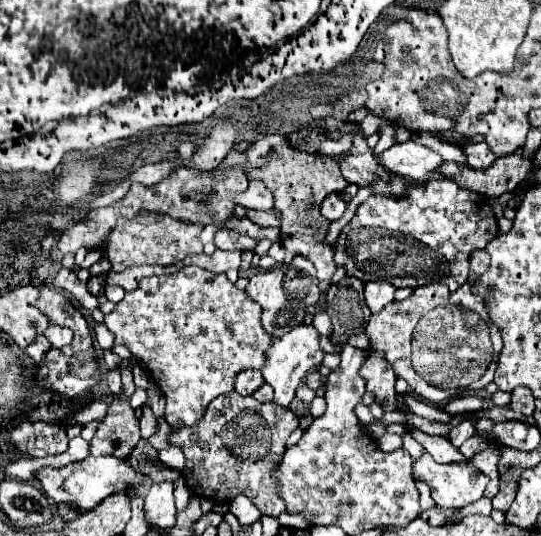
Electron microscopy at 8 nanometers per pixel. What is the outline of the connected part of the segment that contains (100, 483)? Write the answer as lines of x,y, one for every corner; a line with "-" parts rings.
89,455
85,461
81,463
71,463
67,467
61,469
53,469
53,467
45,467
37,473
35,477
41,485
41,489
45,489
45,493
57,503
71,503
75,501
83,511
93,509
95,505
99,505
105,497
109,497
111,493
123,491
127,493
131,499
135,499
135,495
141,495
141,491
145,489
149,477
141,471
131,469
125,461
117,461
115,457
93,457

